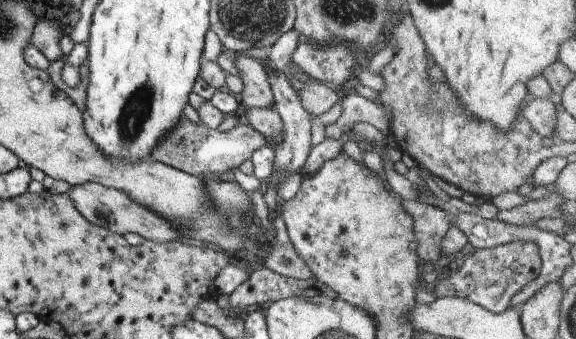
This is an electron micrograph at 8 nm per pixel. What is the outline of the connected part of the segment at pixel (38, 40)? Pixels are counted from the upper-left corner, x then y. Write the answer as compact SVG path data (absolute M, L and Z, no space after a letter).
M38 20L31 32L29 40L31 46L43 54L47 61L65 59L59 48L59 38L65 35L65 28L60 22L51 20Z

